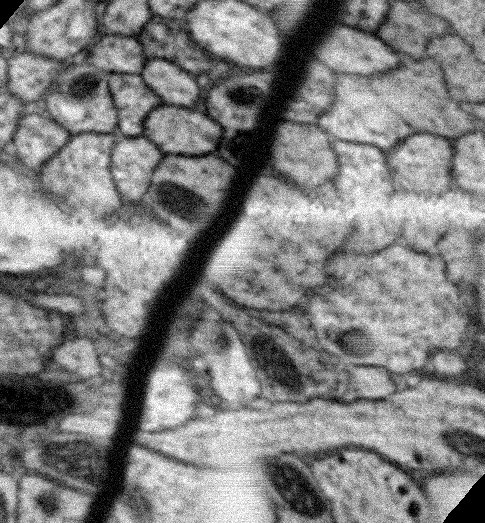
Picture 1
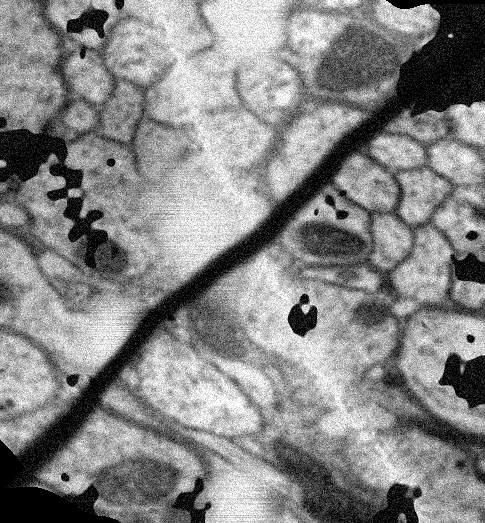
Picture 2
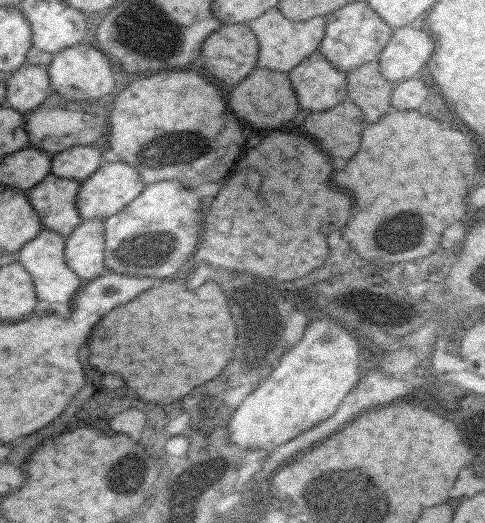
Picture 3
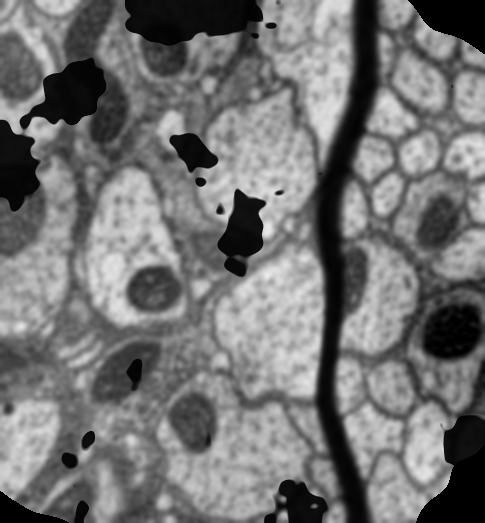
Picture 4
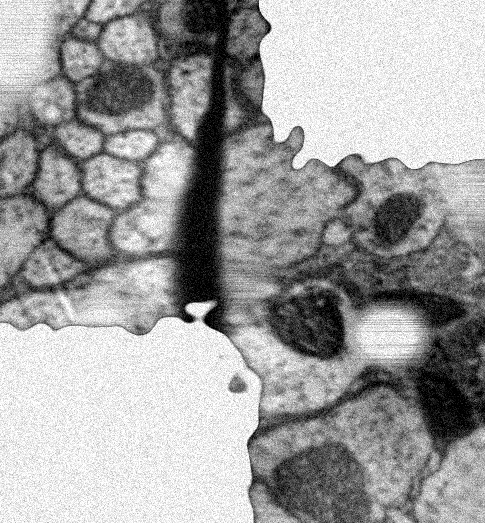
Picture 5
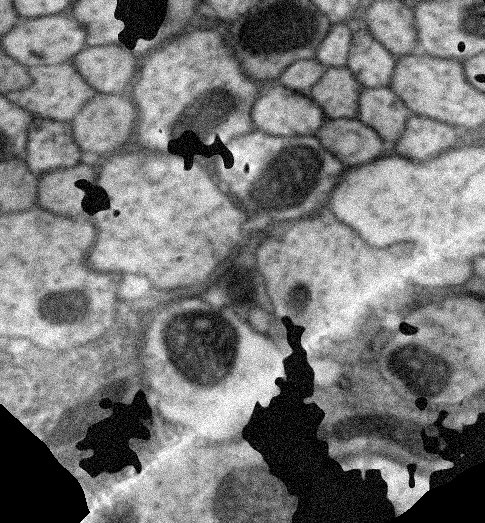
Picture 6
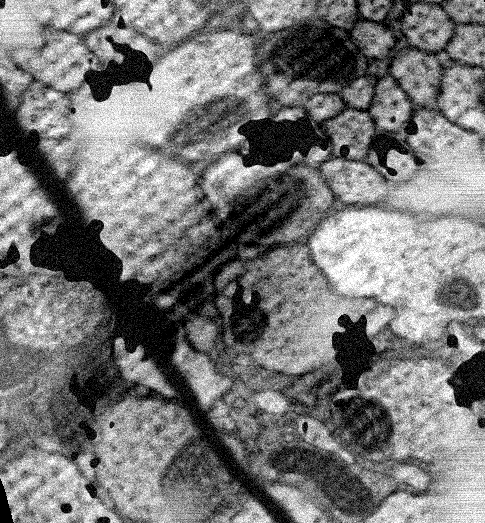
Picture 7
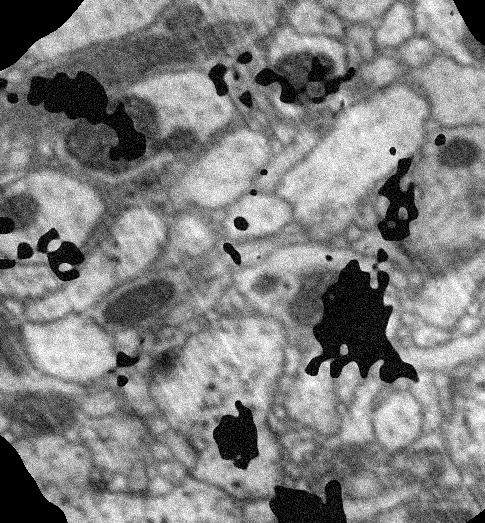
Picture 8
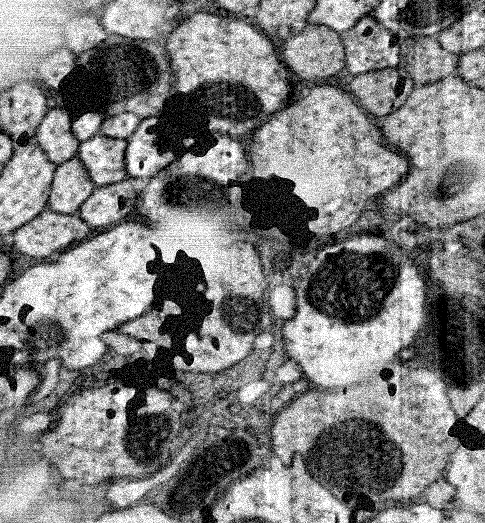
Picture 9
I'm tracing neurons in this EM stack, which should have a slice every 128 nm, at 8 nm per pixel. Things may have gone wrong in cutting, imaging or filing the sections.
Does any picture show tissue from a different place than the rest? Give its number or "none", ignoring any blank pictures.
8

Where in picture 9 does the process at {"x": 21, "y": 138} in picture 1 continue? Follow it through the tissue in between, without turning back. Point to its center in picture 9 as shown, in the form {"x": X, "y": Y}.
{"x": 51, "y": 231}

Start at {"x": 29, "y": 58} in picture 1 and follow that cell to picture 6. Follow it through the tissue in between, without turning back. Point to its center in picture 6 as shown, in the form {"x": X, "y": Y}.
{"x": 391, "y": 21}

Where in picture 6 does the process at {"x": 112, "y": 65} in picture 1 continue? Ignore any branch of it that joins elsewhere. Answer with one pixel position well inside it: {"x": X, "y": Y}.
{"x": 333, "y": 52}

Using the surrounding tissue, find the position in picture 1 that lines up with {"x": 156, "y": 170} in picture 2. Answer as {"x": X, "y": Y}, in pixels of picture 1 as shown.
{"x": 375, "y": 238}

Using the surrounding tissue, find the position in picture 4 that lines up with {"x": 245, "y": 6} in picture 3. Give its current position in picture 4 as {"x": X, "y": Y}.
{"x": 419, "y": 414}

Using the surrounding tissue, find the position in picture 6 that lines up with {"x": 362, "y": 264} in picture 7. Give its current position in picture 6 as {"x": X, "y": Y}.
{"x": 376, "y": 213}

